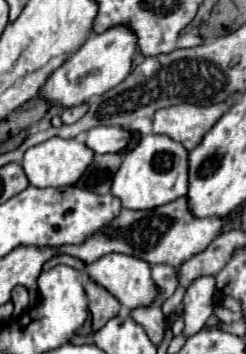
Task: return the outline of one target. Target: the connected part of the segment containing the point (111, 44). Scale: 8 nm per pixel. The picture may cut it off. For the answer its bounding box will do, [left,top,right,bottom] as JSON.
[41,24,137,108]

